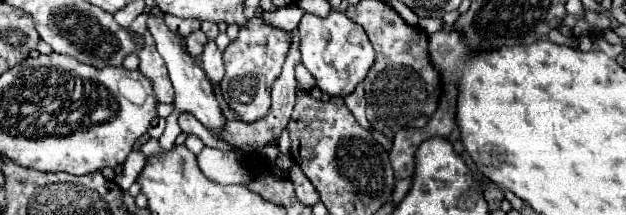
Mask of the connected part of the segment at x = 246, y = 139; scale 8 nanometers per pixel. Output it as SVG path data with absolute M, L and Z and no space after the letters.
M298 30L292 32L292 46L290 46L290 52L286 56L286 62L282 66L282 74L278 76L278 80L274 82L274 88L272 88L272 106L268 110L268 114L254 122L254 124L244 124L244 122L236 122L236 120L228 120L226 122L226 132L222 132L222 136L218 136L220 140L228 142L228 144L236 144L238 148L246 150L246 152L258 152L264 144L276 140L282 132L282 128L288 124L290 120L290 114L292 114L292 108L294 108L294 100L296 100L296 76L294 76L294 68L302 62L300 58L300 52L298 52Z

